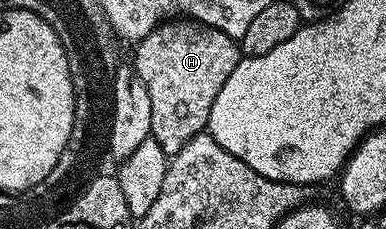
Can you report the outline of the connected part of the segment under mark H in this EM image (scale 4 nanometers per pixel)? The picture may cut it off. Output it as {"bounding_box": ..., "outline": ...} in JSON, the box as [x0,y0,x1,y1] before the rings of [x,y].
{"bounding_box":[131,18,243,156],"outline":[[[179,18],[162,22],[146,38],[136,43],[135,50],[137,50],[137,55],[131,59],[131,65],[136,70],[139,80],[143,80],[143,84],[147,88],[147,96],[151,96],[151,136],[157,141],[159,148],[163,148],[166,156],[179,153],[189,140],[195,137],[195,135],[202,133],[208,127],[209,117],[211,116],[211,104],[215,104],[215,96],[219,96],[219,88],[223,88],[223,84],[227,84],[227,76],[231,76],[231,72],[235,72],[235,68],[239,65],[243,57],[243,51],[237,46],[240,46],[238,39],[219,32],[219,28],[215,28],[214,26],[208,26],[202,22],[194,22],[192,18]]]}

